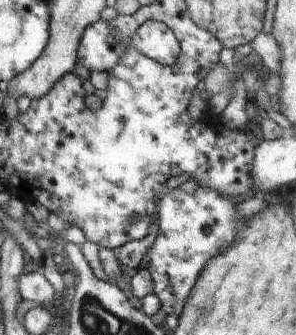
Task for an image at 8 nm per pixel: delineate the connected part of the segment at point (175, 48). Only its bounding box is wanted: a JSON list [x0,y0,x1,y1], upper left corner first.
[129,20,180,66]

